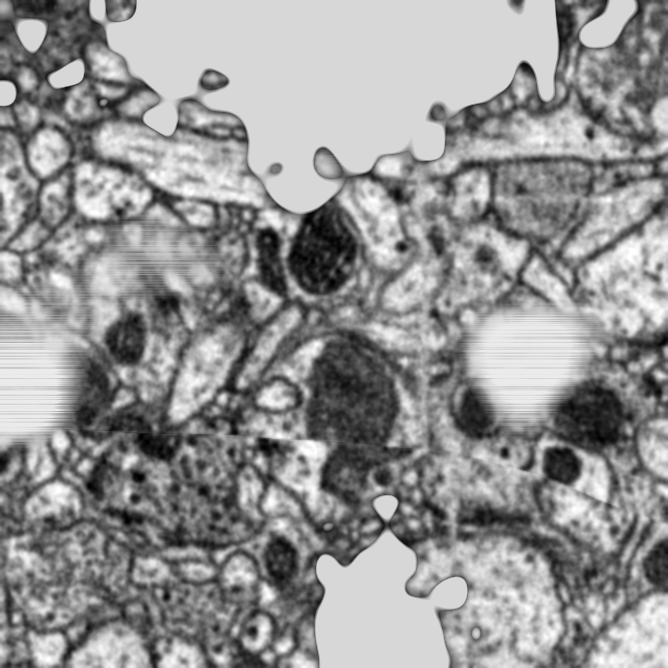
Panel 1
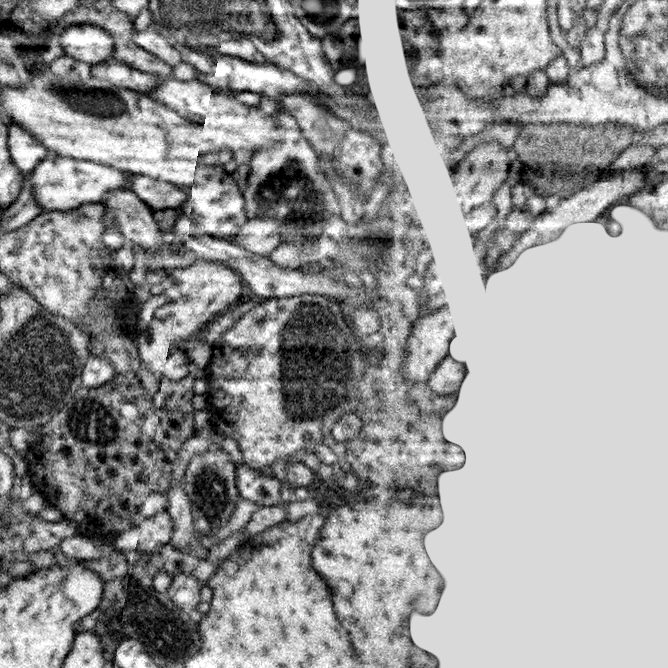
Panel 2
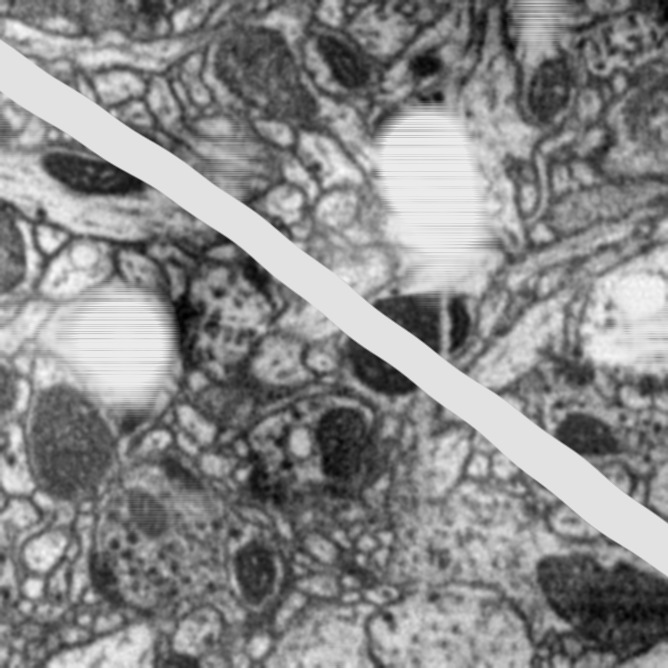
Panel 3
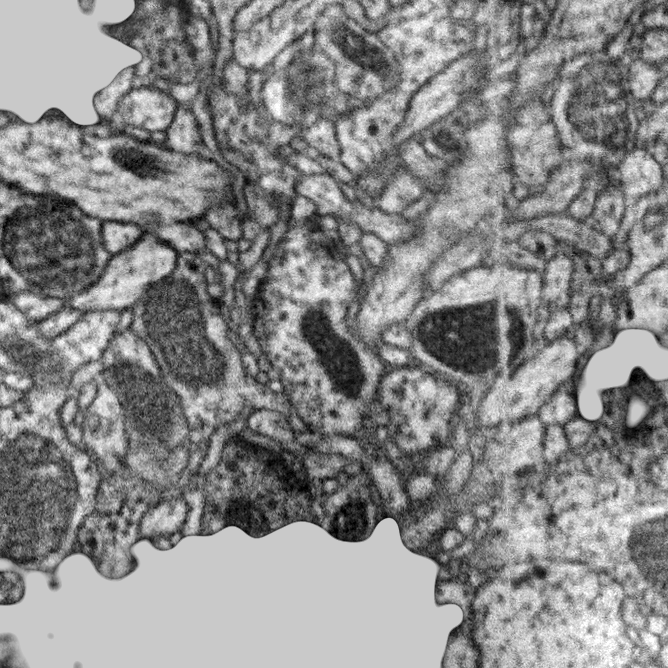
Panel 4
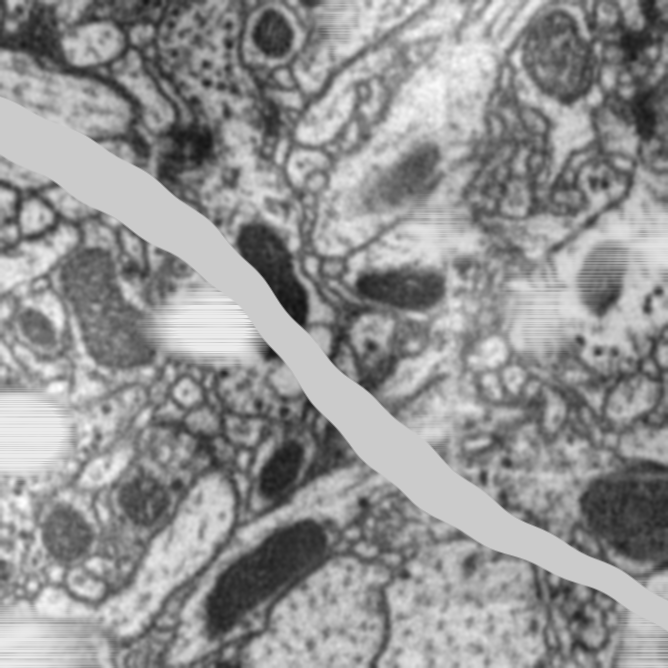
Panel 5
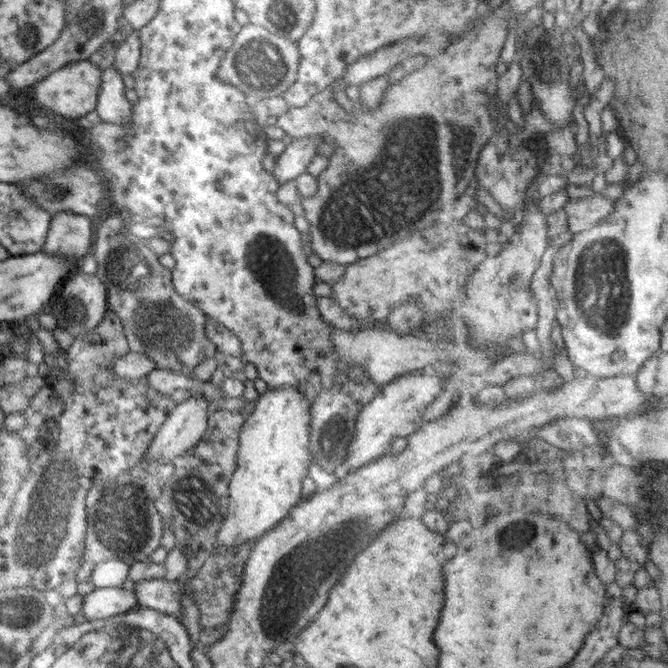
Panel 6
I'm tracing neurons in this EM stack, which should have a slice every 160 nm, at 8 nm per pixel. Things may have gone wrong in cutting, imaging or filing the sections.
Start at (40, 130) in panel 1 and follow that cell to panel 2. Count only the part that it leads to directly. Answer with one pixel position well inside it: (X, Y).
(25, 152)

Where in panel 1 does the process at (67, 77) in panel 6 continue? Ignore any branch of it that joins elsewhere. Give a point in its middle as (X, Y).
(104, 61)

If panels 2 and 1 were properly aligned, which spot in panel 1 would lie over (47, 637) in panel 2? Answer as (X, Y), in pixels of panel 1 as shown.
(139, 656)

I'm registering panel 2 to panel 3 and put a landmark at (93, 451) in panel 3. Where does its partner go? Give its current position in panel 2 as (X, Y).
(55, 370)

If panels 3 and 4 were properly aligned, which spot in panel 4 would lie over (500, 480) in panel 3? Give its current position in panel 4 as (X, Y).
(585, 449)

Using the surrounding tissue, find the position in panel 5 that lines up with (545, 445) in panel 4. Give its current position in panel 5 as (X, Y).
(490, 389)

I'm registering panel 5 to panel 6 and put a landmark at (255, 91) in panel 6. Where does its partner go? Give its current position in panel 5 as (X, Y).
(270, 63)

